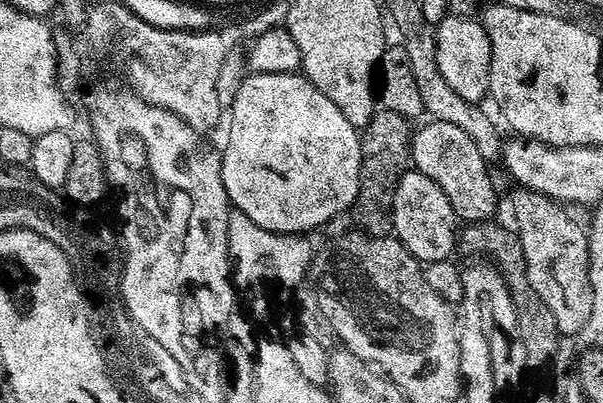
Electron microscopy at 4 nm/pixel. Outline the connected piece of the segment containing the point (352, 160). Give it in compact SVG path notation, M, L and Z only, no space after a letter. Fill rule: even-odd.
M256 72L247 75L243 85L240 86L240 90L236 93L235 100L228 107L228 119L231 124L228 146L221 149L220 152L224 190L228 194L231 205L241 215L248 217L252 222L256 222L256 226L260 226L269 232L283 234L310 232L313 228L318 228L321 224L328 223L333 216L340 215L345 208L346 211L353 209L354 199L358 193L360 174L362 173L362 142L359 129L354 128L352 122L348 122L348 118L344 118L344 114L340 114L340 110L336 105L317 86L307 80L305 75L298 72L281 72L280 74Z

